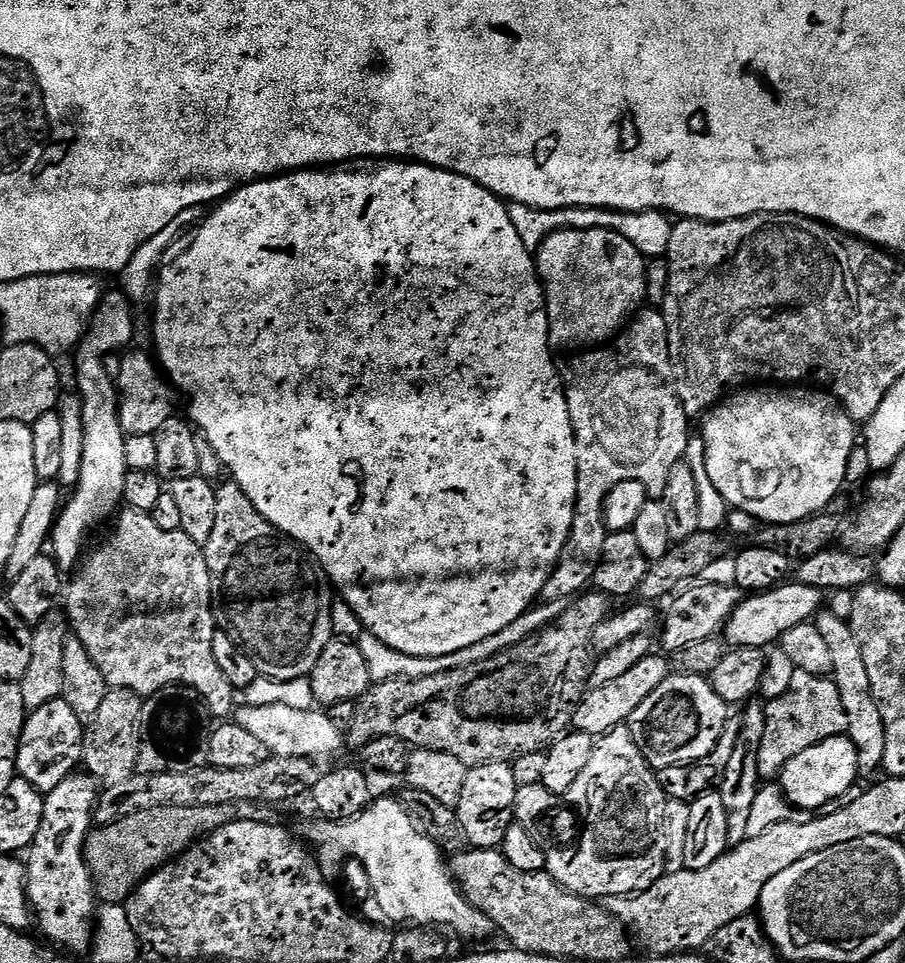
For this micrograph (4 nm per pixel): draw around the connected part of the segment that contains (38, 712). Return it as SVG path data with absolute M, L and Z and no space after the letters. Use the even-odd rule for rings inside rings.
M63 697L54 698L29 711L20 731L19 746L16 747L16 769L19 777L30 782L36 789L42 786L42 794L52 791L71 774L72 767L65 760L81 747L83 731L83 719Z

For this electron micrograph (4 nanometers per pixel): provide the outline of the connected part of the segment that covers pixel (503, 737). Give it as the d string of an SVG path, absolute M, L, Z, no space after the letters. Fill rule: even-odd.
M599 590L585 591L577 595L571 601L573 603L553 622L549 628L528 636L525 640L517 639L515 644L490 656L477 664L468 665L467 668L452 669L446 673L430 674L429 677L420 677L417 680L397 678L381 680L373 683L371 687L376 692L374 696L384 702L382 716L392 716L394 720L400 720L408 714L410 706L423 706L434 696L445 696L448 692L459 690L462 685L470 685L472 696L470 706L480 708L480 728L488 728L488 736L480 732L480 740L488 740L488 744L480 744L480 752L472 748L472 756L464 756L464 764L467 766L515 762L519 756L532 756L535 752L543 753L561 734L569 731L572 715L580 699L584 697L586 685L589 683L590 669L594 664L594 649L592 635L601 622L610 615L609 597Z

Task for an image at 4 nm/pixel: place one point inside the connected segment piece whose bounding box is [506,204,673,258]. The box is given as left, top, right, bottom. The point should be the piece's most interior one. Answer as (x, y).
(650, 231)

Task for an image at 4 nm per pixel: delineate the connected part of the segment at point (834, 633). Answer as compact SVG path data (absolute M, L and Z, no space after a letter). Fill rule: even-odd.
M822 610L814 618L825 643L828 645L832 657L832 679L838 686L842 696L842 706L851 721L847 735L856 746L856 752L861 758L863 767L876 767L885 752L885 724L880 722L880 711L877 702L873 698L873 688L870 686L870 678L866 671L866 662L862 659L862 650L858 646L856 635L853 634L851 625L836 614ZM856 718L872 718L873 722L856 722Z

